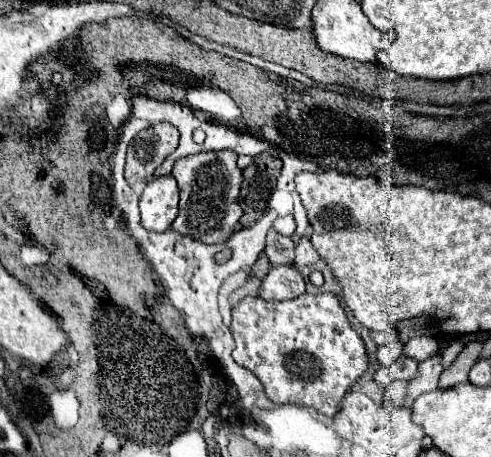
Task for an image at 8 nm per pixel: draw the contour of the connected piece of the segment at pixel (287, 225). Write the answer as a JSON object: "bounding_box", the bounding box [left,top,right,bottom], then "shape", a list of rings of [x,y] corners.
{"bounding_box":[273,213,295,235],"shape":[[[289,213],[289,215],[283,215],[283,217],[279,217],[279,219],[275,219],[275,223],[273,223],[273,227],[279,231],[279,233],[283,233],[283,235],[293,235],[295,233],[295,221],[293,221],[293,215]]]}

